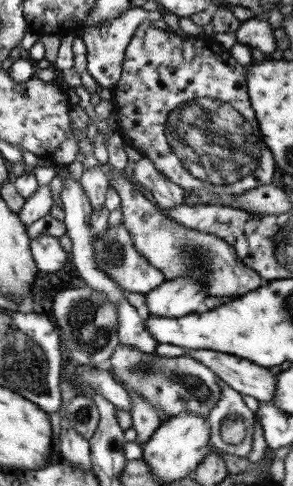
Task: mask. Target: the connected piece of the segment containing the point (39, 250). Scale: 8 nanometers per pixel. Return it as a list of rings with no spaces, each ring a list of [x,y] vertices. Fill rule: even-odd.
[[[40,234],[31,240],[30,247],[38,271],[55,273],[67,263],[67,253],[61,248],[58,237]]]

